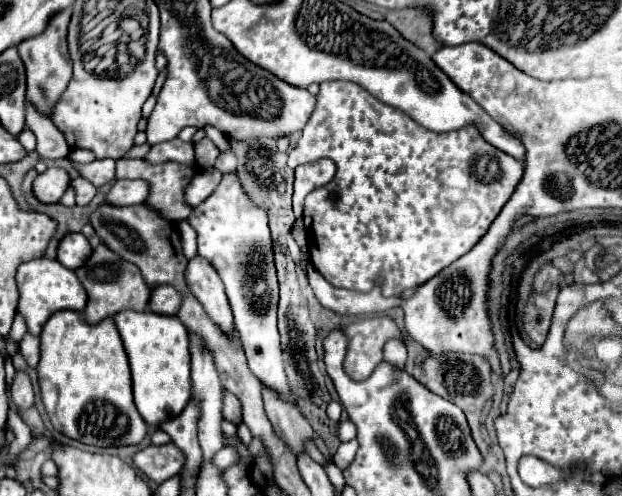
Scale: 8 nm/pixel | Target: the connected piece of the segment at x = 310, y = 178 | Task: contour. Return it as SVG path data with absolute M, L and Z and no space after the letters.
M329 159L307 163L294 170L292 208L296 218L303 215L305 197L313 189L323 187L327 181L331 181L333 175L335 175L335 163L331 163Z

